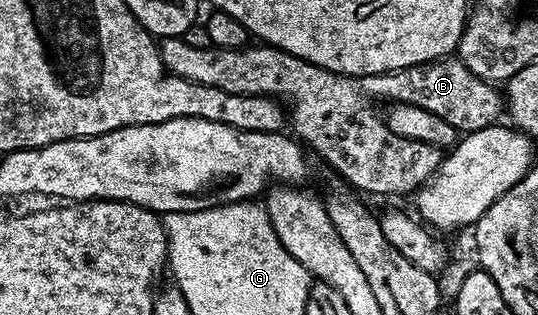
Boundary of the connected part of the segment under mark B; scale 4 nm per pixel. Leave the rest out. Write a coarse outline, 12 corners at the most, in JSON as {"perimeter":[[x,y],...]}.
{"perimeter":[[457,56],[365,78],[386,103],[432,111],[475,133],[504,97]]}

